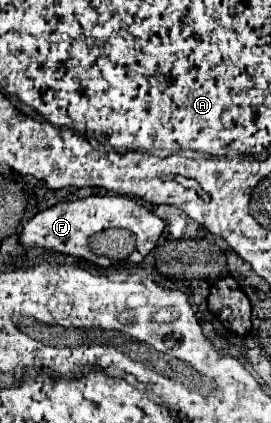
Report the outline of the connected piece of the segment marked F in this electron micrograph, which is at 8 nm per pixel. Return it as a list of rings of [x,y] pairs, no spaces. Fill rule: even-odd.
[[[92,195],[86,199],[76,199],[76,201],[62,201],[50,209],[38,211],[34,217],[30,217],[24,223],[18,243],[22,247],[42,247],[42,249],[50,249],[50,251],[67,256],[81,257],[94,262],[101,268],[107,268],[111,265],[111,260],[107,257],[96,256],[89,247],[86,247],[86,241],[90,235],[94,235],[102,229],[132,229],[132,233],[136,235],[136,251],[128,257],[128,261],[140,263],[156,247],[156,241],[160,239],[164,225],[166,225],[166,221],[162,221],[160,217],[156,217],[154,213],[144,209],[134,199],[128,199],[122,195],[112,195],[112,197]]]

